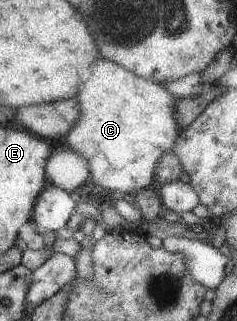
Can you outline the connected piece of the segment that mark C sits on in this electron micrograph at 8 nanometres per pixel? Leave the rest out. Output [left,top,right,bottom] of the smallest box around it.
[66,57,178,198]

